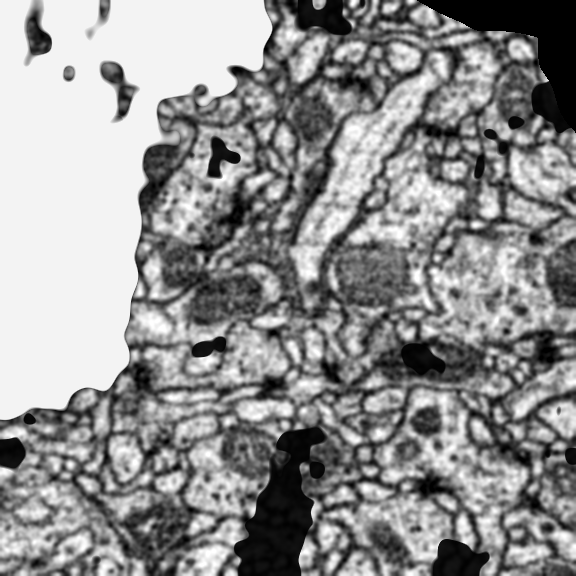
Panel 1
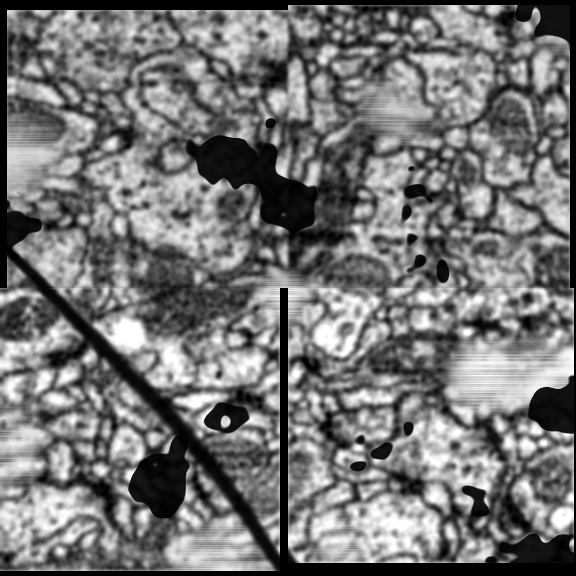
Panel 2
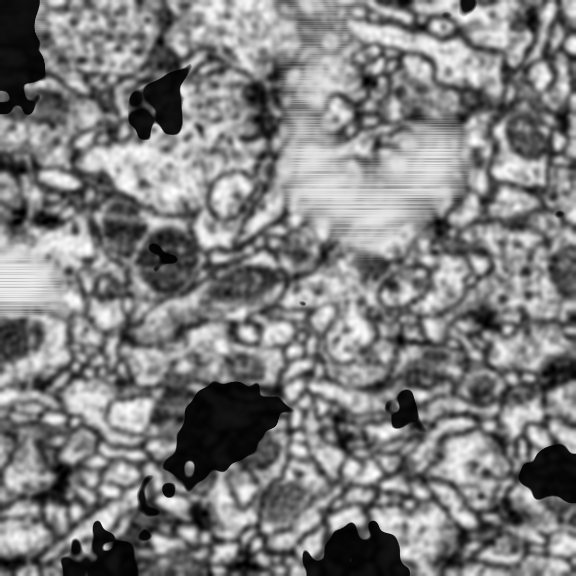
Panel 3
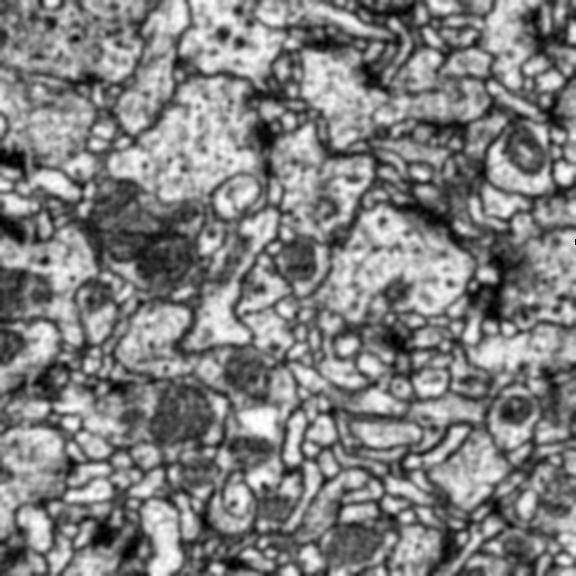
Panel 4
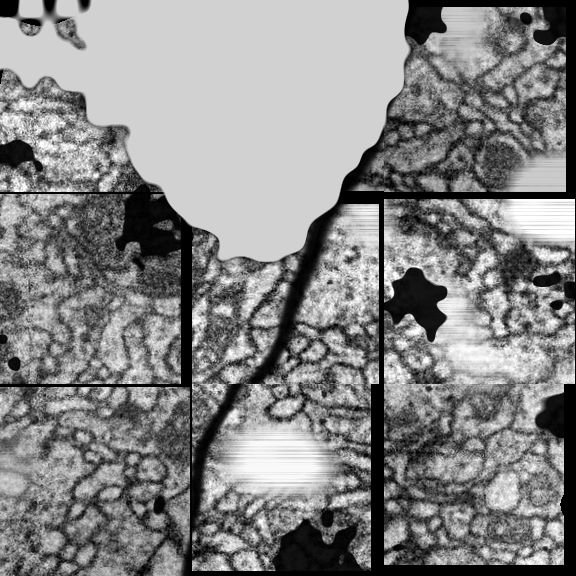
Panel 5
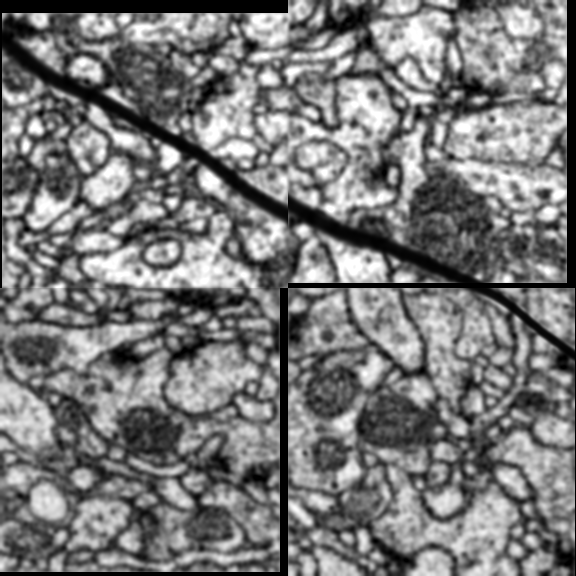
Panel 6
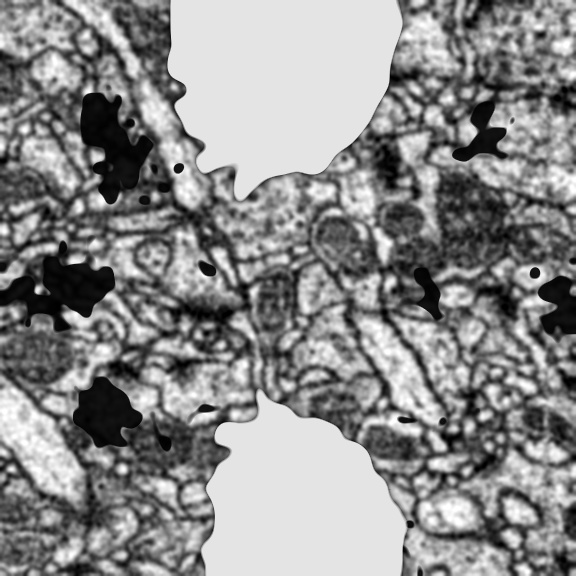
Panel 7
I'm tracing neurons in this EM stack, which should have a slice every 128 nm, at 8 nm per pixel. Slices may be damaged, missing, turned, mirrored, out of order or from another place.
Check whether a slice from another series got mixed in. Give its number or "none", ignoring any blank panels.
none

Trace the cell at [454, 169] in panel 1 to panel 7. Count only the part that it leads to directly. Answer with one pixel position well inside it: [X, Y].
[263, 203]

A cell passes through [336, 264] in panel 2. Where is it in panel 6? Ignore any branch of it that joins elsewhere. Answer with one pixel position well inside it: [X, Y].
[205, 285]

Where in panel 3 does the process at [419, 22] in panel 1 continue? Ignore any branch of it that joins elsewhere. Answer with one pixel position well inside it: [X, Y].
[442, 28]

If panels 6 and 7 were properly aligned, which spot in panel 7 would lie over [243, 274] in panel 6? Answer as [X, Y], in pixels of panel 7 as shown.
[232, 276]

